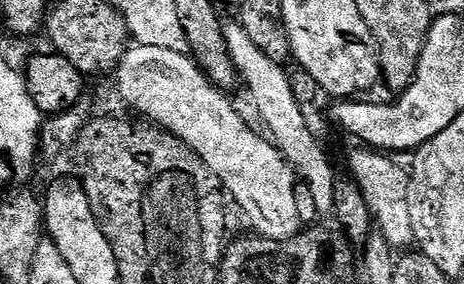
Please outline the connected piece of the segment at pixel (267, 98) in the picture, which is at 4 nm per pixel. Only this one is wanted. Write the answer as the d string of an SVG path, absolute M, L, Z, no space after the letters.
M226 24L223 25L222 31L226 37L228 52L232 56L234 67L238 69L241 85L243 87L246 85L250 89L250 98L254 101L254 106L258 109L263 124L270 129L269 137L287 162L294 167L297 177L311 189L319 215L333 215L334 183L336 181L334 166L330 163L329 156L322 151L317 136L310 131L310 126L306 123L305 116L302 115L304 106L296 100L292 92L291 75L286 75L287 71L283 67L268 60L268 56L264 56L264 52L260 52L260 48L252 44L252 39L242 25Z

